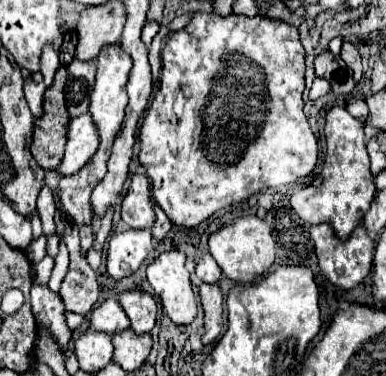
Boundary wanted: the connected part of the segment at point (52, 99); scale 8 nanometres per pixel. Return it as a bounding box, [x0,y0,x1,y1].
[30,66,70,170]

